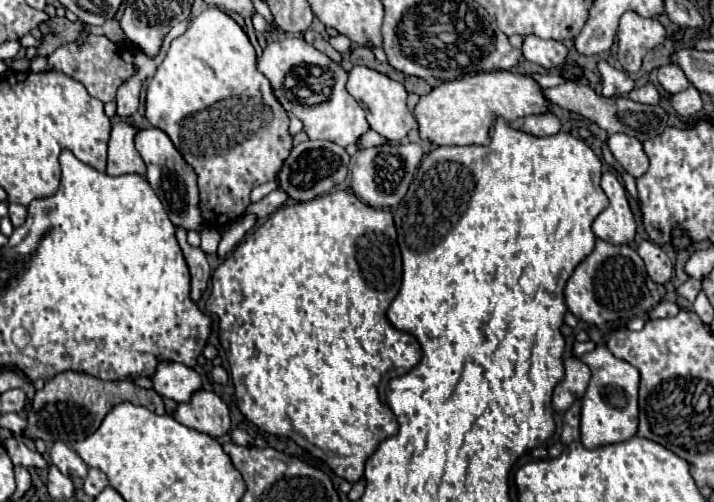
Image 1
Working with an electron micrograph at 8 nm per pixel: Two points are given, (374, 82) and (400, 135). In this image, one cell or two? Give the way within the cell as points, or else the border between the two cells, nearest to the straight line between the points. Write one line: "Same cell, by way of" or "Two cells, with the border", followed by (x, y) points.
Same cell, by way of (385, 109)

